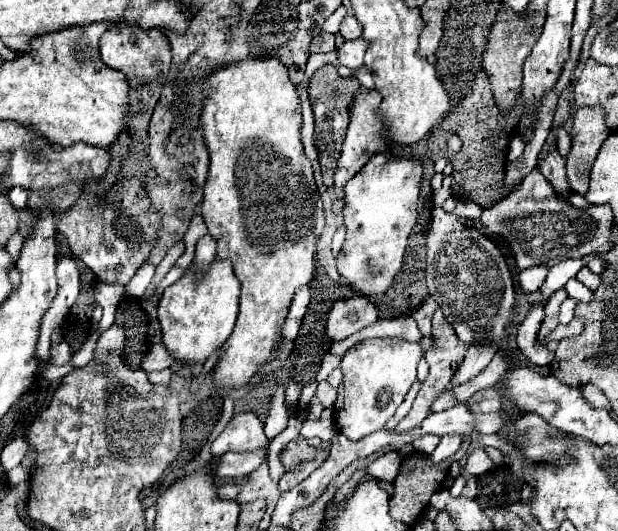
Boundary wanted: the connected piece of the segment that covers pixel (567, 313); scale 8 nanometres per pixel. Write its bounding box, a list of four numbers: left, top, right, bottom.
[559,297,576,325]

